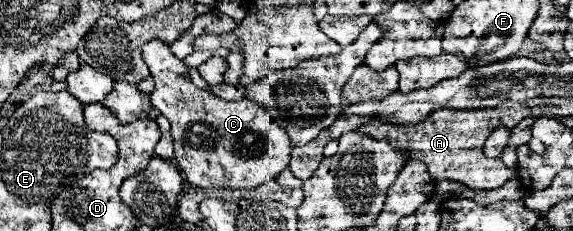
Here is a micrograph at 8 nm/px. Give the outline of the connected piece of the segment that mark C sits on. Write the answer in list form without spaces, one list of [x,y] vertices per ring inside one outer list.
[[[158,39],[148,41],[142,47],[142,55],[156,83],[150,95],[152,107],[170,121],[174,159],[180,173],[194,189],[250,189],[278,177],[278,173],[288,167],[292,151],[288,135],[262,107],[250,99],[224,101],[198,89],[192,83],[184,61],[176,59],[170,47]]]

